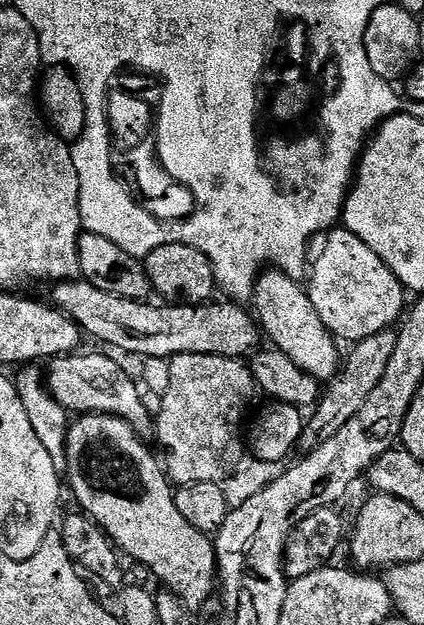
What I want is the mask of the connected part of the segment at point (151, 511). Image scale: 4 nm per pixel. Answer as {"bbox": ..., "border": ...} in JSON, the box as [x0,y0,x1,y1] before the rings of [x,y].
{"bbox":[68,414,218,608],"border":[[[86,414],[77,417],[68,427],[68,469],[72,494],[81,511],[93,518],[125,555],[152,569],[167,589],[173,590],[188,607],[197,608],[208,602],[218,590],[216,547],[213,539],[194,524],[188,524],[178,512],[173,483],[165,467],[152,455],[145,439],[126,420],[113,414]]]}

